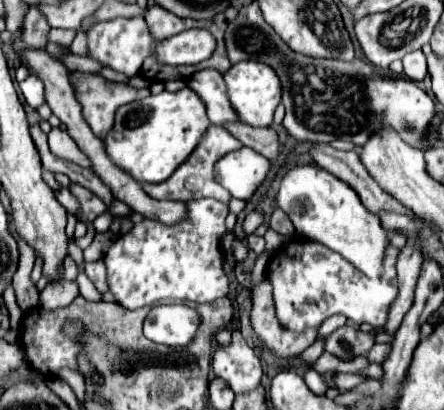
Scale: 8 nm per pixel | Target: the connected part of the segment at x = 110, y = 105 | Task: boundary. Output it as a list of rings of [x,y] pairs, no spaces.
[[[72,73],[76,97],[80,99],[84,119],[88,119],[88,125],[92,131],[104,139],[104,135],[112,129],[112,119],[118,107],[142,99],[150,95],[148,87],[134,89],[120,83],[108,83],[102,77],[88,75],[88,73]]]

